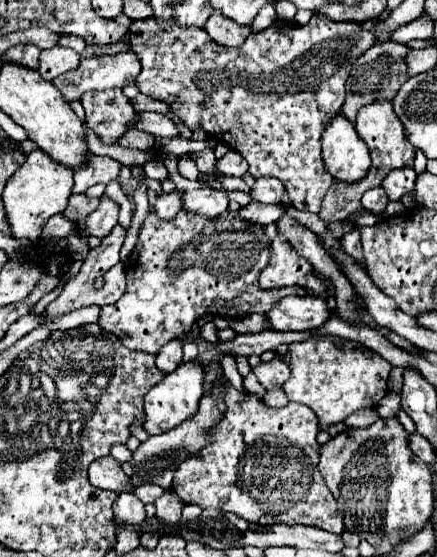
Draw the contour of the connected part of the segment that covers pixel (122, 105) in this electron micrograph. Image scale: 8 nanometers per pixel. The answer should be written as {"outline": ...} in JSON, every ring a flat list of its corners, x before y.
{"outline":[[107,89,83,95,85,127,95,131,105,145,119,145,119,139,137,119,137,111,123,95,123,89]]}

